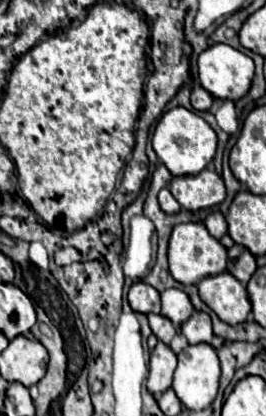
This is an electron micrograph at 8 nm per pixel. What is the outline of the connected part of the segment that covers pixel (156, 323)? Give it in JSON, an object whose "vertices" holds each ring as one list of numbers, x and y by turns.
{"vertices":[[149,313,149,325,151,325,151,331,157,335,157,339,165,341,165,343,171,343,173,335,177,333,173,321,169,321,165,315]]}

